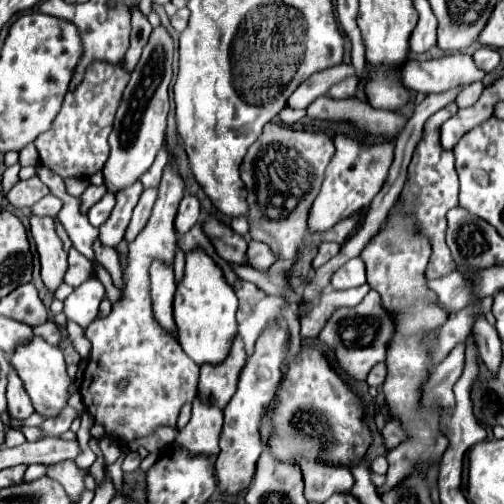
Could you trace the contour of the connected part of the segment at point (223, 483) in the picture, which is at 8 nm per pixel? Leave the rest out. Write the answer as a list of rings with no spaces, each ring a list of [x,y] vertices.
[[[279,325],[269,327],[267,331],[261,333],[261,337],[255,343],[253,355],[247,359],[247,365],[241,371],[237,393],[223,411],[225,423],[223,423],[223,433],[219,439],[221,453],[217,455],[215,471],[219,477],[219,487],[225,493],[237,493],[237,491],[249,487],[249,483],[251,483],[251,477],[255,471],[255,461],[261,451],[259,415],[263,415],[263,403],[267,403],[267,399],[271,399],[271,395],[275,393],[275,387],[281,379],[279,367],[287,355],[287,347],[285,347],[287,339],[289,339],[289,335]]]

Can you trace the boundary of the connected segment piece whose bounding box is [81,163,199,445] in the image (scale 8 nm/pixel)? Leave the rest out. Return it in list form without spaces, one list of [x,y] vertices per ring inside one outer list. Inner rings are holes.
[[[169,163],[163,171],[163,179],[159,185],[159,197],[155,201],[153,213],[145,229],[139,233],[139,237],[129,245],[129,257],[127,257],[127,269],[123,273],[125,287],[121,289],[121,299],[113,303],[111,313],[105,319],[95,319],[87,329],[85,335],[91,341],[93,349],[87,359],[87,369],[83,373],[81,383],[81,397],[85,411],[93,415],[97,425],[105,427],[105,433],[117,437],[119,445],[133,441],[141,435],[153,435],[159,427],[177,427],[179,411],[185,403],[191,403],[197,395],[197,381],[199,381],[199,365],[187,359],[183,355],[175,335],[171,331],[163,329],[161,323],[155,319],[153,303],[151,303],[151,279],[149,279],[149,267],[153,261],[161,261],[167,267],[175,261],[175,249],[177,249],[177,233],[173,227],[175,211],[179,207],[179,201],[183,199],[185,183],[177,173],[175,163]],[[121,379],[127,381],[127,387],[119,387]]]

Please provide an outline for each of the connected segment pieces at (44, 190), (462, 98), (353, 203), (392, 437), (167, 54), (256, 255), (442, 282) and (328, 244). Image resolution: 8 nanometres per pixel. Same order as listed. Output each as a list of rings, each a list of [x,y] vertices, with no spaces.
[[[31,177],[27,181],[19,181],[9,193],[7,193],[7,201],[15,207],[15,209],[23,209],[23,207],[31,207],[35,205],[39,199],[43,199],[43,195],[49,195],[51,189],[41,183],[39,177]]]
[[[481,81],[467,85],[467,87],[457,95],[457,101],[455,101],[457,107],[459,107],[459,109],[465,109],[465,107],[473,105],[473,103],[479,99],[481,91],[483,91],[483,83],[481,83]]]
[[[337,135],[335,137],[335,155],[325,171],[321,191],[309,209],[309,217],[307,217],[309,231],[327,233],[339,221],[351,217],[355,211],[367,209],[371,199],[379,193],[379,187],[387,179],[391,161],[393,161],[393,143],[365,145],[359,139],[351,139],[347,135]]]
[[[387,421],[387,425],[381,431],[381,437],[383,437],[385,449],[389,451],[389,449],[397,447],[405,439],[405,433],[403,433],[403,429],[401,429],[401,425],[397,421]]]
[[[153,29],[149,43],[143,49],[143,55],[137,67],[131,73],[131,81],[123,93],[121,107],[115,117],[115,129],[109,135],[109,159],[103,167],[105,187],[109,193],[117,193],[123,187],[133,185],[141,179],[143,173],[153,165],[157,153],[165,145],[165,125],[169,111],[169,81],[171,81],[171,61],[173,61],[173,39],[163,29]]]
[[[249,241],[247,247],[247,265],[257,271],[267,271],[275,263],[275,255],[271,255],[271,249],[265,243]]]
[[[455,269],[443,279],[431,281],[429,287],[437,293],[439,305],[451,313],[457,313],[459,309],[473,303],[473,285],[465,279],[465,273],[461,273],[459,269]]]
[[[325,241],[325,243],[321,243],[319,253],[317,253],[317,257],[313,259],[313,267],[321,267],[323,263],[327,263],[331,257],[335,257],[335,255],[339,253],[339,249],[341,249],[339,243],[333,243],[333,241]]]

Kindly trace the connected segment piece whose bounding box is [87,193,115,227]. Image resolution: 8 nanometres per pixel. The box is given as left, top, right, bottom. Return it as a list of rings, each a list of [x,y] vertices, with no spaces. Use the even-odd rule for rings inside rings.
[[[105,193],[103,199],[101,199],[99,203],[95,203],[95,207],[91,207],[91,211],[87,213],[89,223],[91,223],[93,227],[101,227],[101,225],[109,219],[113,207],[115,207],[115,197],[111,197],[109,193]]]

